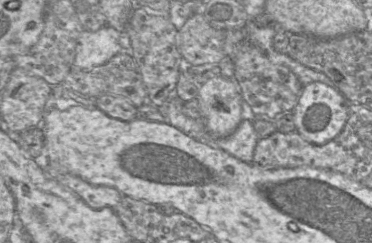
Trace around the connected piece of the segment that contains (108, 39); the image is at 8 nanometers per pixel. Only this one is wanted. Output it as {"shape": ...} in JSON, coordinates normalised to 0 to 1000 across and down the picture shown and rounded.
{"shape":[[[290,99],[255,132],[223,123],[204,152],[204,230],[199,247],[199,280],[234,284],[274,267],[293,251],[304,230],[331,214],[331,198],[320,177],[320,144],[325,132],[309,128],[309,115]]]}

